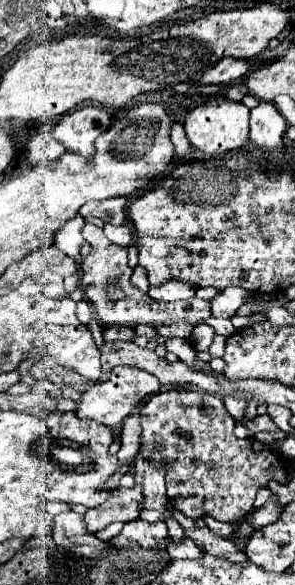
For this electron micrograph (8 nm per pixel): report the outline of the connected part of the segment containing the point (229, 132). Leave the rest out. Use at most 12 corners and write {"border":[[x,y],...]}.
{"border":[[214,95],[186,113],[188,141],[220,155],[248,141],[250,109]]}

